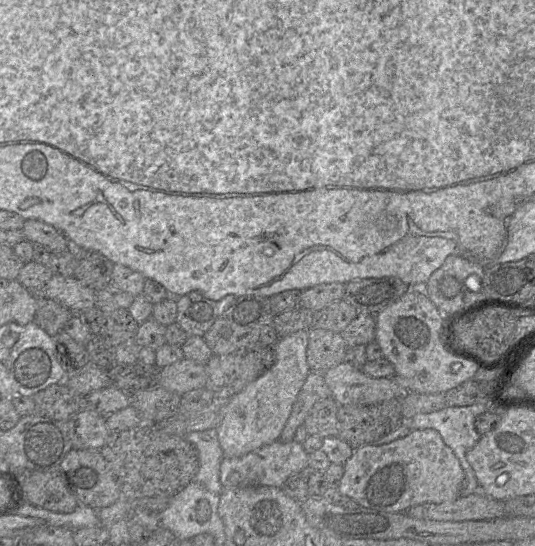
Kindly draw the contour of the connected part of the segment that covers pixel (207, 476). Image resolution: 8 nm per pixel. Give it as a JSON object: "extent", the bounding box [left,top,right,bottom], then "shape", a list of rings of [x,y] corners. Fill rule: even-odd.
{"extent":[185,429,224,495],"shape":[[[216,429],[194,431],[185,438],[195,445],[198,451],[199,468],[194,481],[208,491],[220,495],[223,486],[220,481],[220,465],[224,458]]]}

